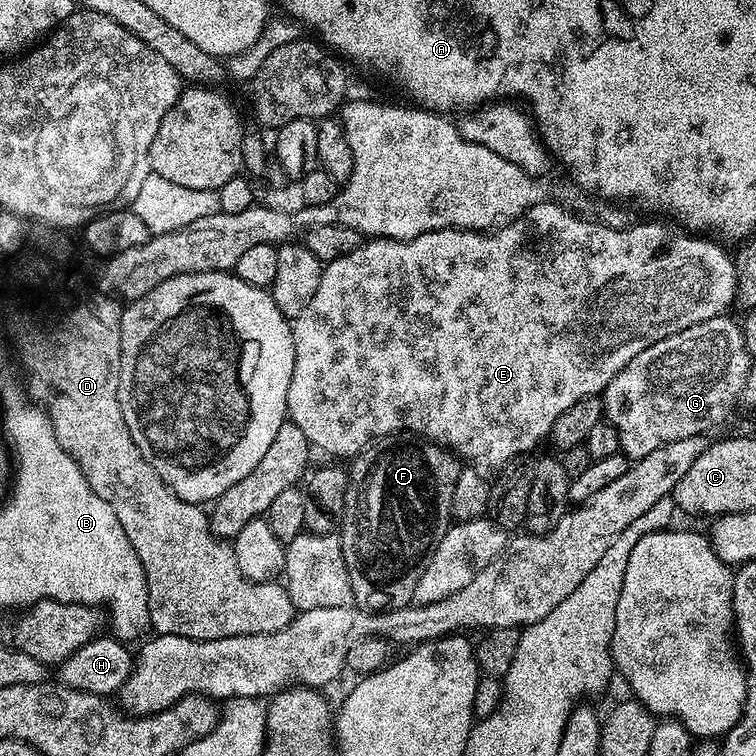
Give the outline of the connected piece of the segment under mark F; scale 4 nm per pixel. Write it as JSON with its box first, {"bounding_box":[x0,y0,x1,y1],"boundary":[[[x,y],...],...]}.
{"bounding_box":[338,434,461,612],"boundary":[[[412,434],[381,438],[351,461],[348,489],[344,492],[344,517],[340,519],[338,535],[355,607],[368,612],[389,612],[413,603],[414,586],[418,586],[422,570],[426,570],[428,559],[444,537],[445,528],[449,527],[454,482],[461,467],[461,461],[447,448]]]}

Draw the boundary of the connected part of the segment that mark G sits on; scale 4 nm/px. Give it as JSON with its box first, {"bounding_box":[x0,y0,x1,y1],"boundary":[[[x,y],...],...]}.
{"bounding_box":[602,314,754,462],"boundary":[[[721,314],[710,318],[706,322],[698,322],[694,326],[690,326],[686,330],[682,330],[678,334],[670,334],[670,338],[662,338],[662,342],[654,342],[654,346],[646,346],[646,350],[642,350],[642,354],[630,361],[619,374],[605,386],[602,393],[602,403],[604,406],[603,419],[612,424],[614,430],[617,431],[620,439],[619,451],[625,454],[629,461],[635,462],[642,459],[646,454],[650,454],[652,450],[666,446],[667,443],[676,442],[682,438],[690,438],[701,434],[711,433],[711,428],[716,428],[728,415],[732,412],[732,407],[737,406],[740,399],[740,391],[743,388],[744,378],[748,373],[748,369],[754,363],[753,357],[748,355],[746,346],[743,345],[743,334],[741,325],[736,320],[731,320],[731,315]]]}

